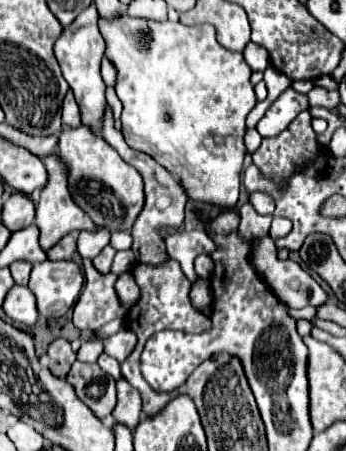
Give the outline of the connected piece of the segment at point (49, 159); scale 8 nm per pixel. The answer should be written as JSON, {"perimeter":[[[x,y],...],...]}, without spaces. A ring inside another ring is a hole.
{"perimeter":[[[51,154],[43,158],[43,164],[47,168],[49,180],[45,184],[45,188],[41,190],[41,200],[37,202],[37,216],[35,216],[35,224],[41,232],[39,242],[43,244],[43,250],[49,250],[55,242],[59,242],[65,234],[73,232],[73,230],[97,230],[97,226],[91,222],[91,218],[73,202],[71,194],[69,194],[69,186],[67,186],[67,166],[61,162],[59,154]]]}

